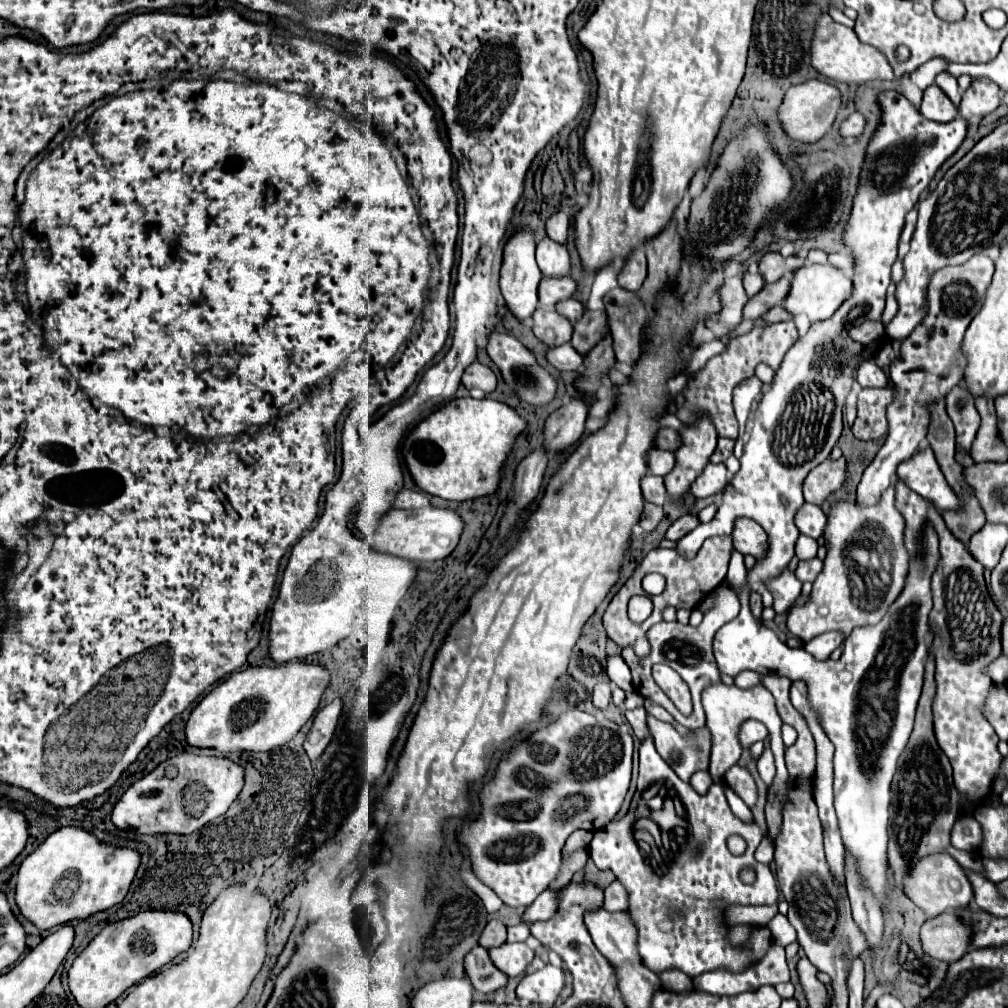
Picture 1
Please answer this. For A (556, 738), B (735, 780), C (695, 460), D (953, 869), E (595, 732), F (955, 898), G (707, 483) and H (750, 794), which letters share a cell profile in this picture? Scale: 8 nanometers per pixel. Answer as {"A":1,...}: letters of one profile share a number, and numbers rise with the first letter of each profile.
{"A":1,"B":2,"C":3,"D":4,"E":1,"F":4,"G":5,"H":2}

